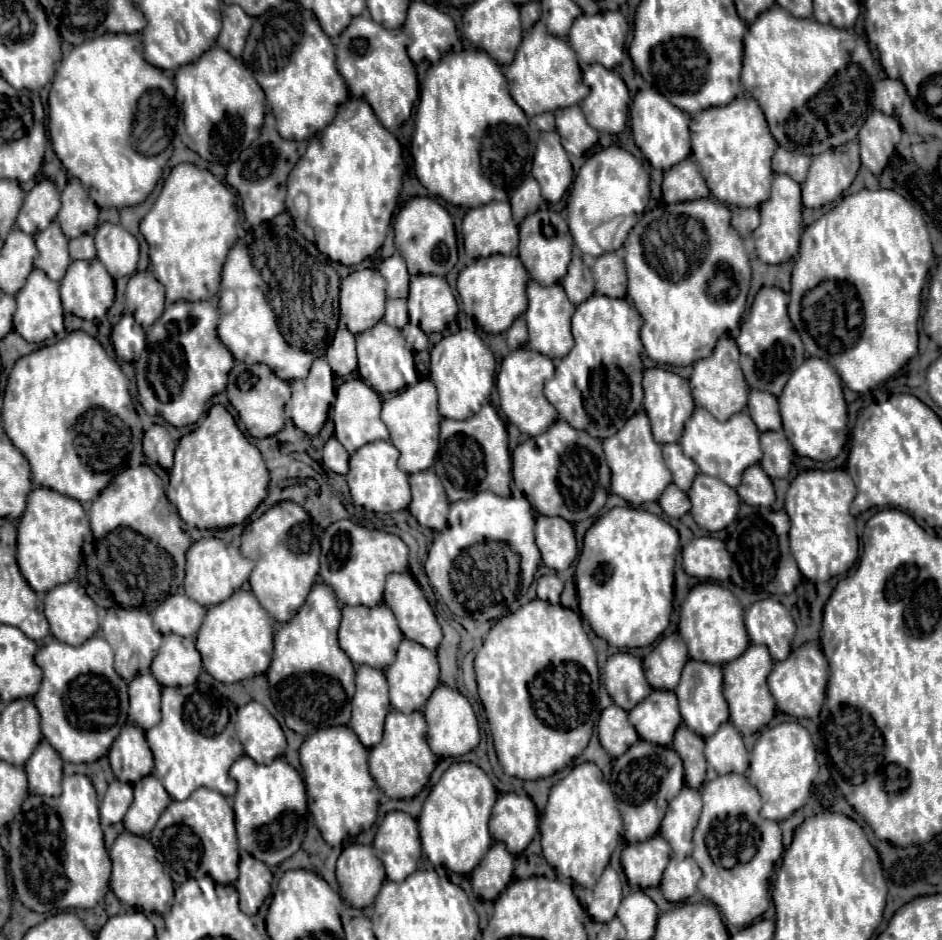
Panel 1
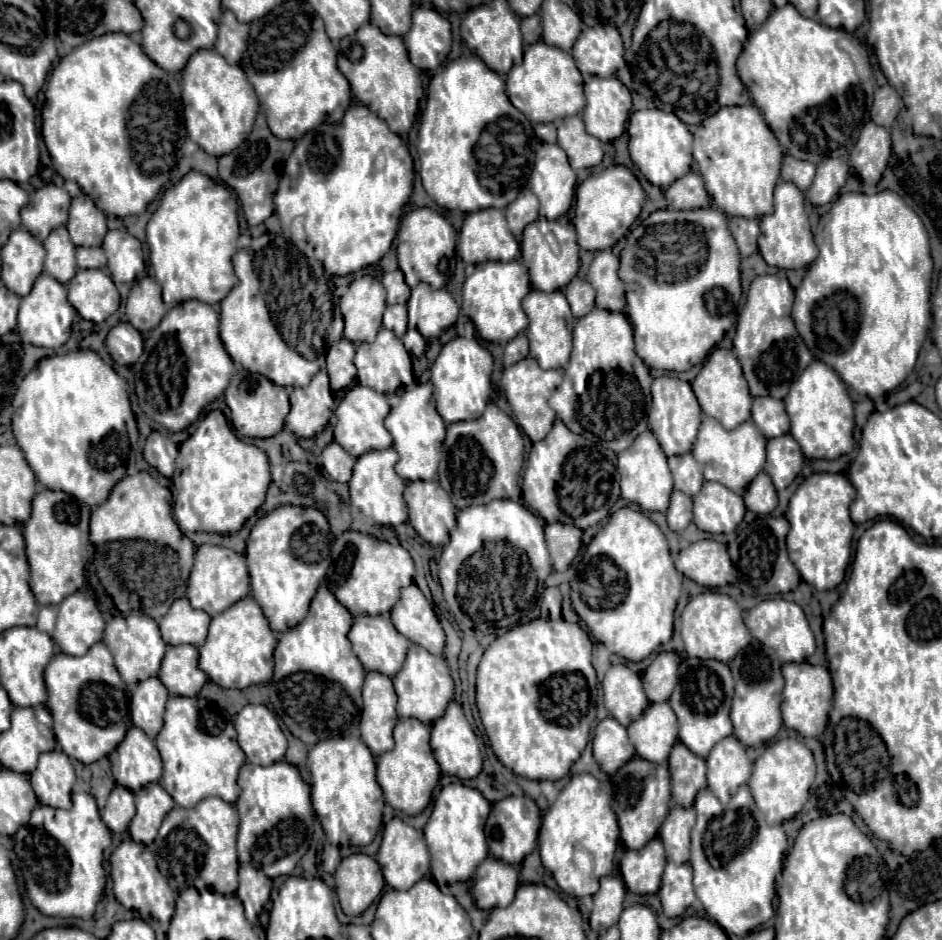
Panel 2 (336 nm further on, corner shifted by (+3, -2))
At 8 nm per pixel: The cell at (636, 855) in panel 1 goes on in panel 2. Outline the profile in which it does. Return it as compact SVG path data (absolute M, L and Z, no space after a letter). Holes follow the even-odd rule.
M652 839L640 851L626 851L620 861L620 871L628 891L646 895L658 893L664 865L666 865L664 845L660 839Z

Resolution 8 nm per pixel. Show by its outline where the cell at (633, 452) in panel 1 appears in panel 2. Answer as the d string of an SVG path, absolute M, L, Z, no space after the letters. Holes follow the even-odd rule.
M652 431L640 433L634 443L618 453L618 473L620 473L620 489L622 497L638 503L644 511L666 511L670 493L672 493L672 473L666 463L666 455L662 453L658 439Z

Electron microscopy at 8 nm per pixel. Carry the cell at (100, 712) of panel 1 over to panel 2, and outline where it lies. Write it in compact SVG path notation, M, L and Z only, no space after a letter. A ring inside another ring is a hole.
M96 643L82 657L72 657L66 653L54 655L52 661L48 663L48 667L44 669L44 681L46 681L46 691L48 691L46 707L52 713L56 741L62 747L62 751L70 759L76 759L86 765L110 755L118 747L122 737L126 735L126 731L130 727L130 715L128 715L128 687L120 679L106 645Z

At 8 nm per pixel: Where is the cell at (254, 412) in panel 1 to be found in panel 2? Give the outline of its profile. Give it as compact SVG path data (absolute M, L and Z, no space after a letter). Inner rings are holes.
M238 371L230 379L228 389L224 391L224 399L226 399L226 405L232 411L232 425L234 425L236 433L242 435L242 437L264 439L264 437L276 435L282 429L284 417L290 409L288 393L286 393L284 387L274 385L264 375L256 375L256 373L250 373L250 371Z

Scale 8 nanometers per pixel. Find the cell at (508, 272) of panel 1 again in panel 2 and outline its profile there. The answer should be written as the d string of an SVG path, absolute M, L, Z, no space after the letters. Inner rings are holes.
M484 261L476 265L474 273L466 277L462 287L462 315L470 317L476 325L479 337L487 342L500 345L508 343L520 331L526 329L526 313L522 309L522 297L530 291L526 267L520 261Z

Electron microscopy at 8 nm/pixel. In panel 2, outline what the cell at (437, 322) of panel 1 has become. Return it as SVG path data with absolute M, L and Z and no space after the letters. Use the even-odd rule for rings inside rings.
M422 283L414 287L412 293L418 297L418 331L424 339L434 339L456 323L458 303L446 289L432 289L430 285Z

